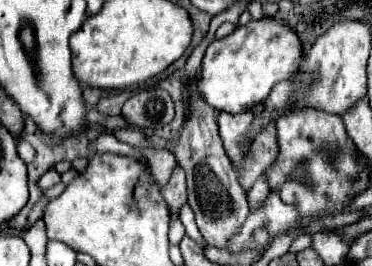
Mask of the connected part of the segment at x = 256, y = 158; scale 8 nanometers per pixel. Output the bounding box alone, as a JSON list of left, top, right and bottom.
[240,121,278,191]

